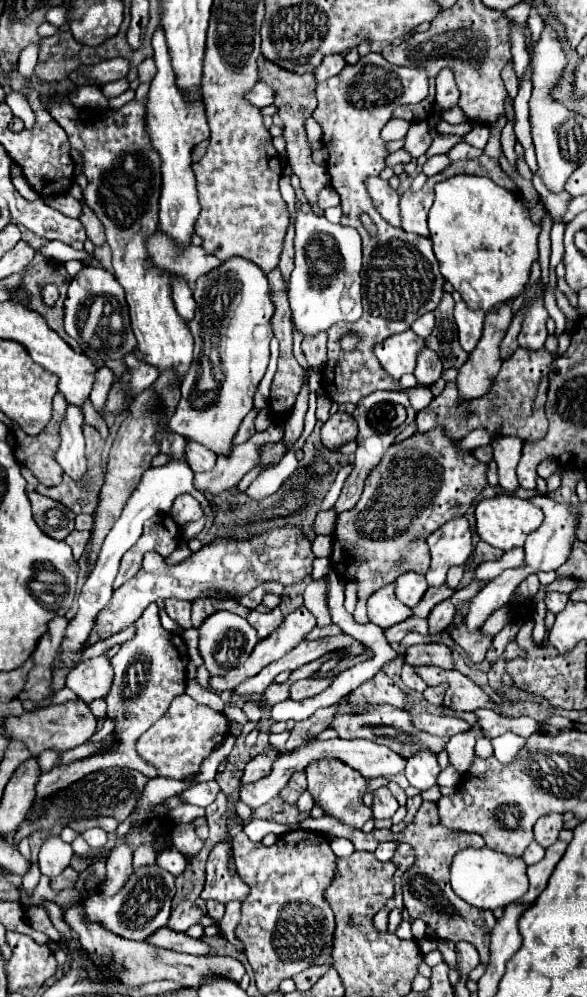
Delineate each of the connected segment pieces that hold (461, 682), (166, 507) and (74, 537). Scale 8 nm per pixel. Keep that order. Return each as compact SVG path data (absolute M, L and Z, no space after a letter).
M414 666L416 674L432 686L438 682L448 682L448 692L444 696L444 706L456 712L472 712L476 708L490 708L500 714L500 706L468 676L460 674L458 670L440 670L440 666Z
M168 428L164 430L158 430L156 432L156 442L160 446L160 452L166 454L170 460L160 466L160 468L148 468L144 474L142 474L142 480L140 484L136 486L136 490L132 492L132 496L128 498L124 510L122 510L122 516L116 520L116 524L112 526L112 530L108 532L106 540L104 540L104 546L100 550L100 556L98 556L98 562L94 566L94 570L90 572L80 596L78 596L78 612L74 614L74 618L70 620L68 628L66 628L66 634L64 634L64 640L62 640L62 646L60 646L60 658L62 658L62 666L58 670L54 670L52 674L52 686L54 690L60 690L64 688L64 680L66 680L66 668L70 668L78 656L82 654L84 646L86 646L86 638L92 630L92 624L94 624L94 618L96 614L108 604L114 588L112 588L112 582L116 578L116 572L118 572L118 564L120 564L120 558L122 554L140 538L142 534L142 524L156 516L156 514L162 514L162 512L170 512L170 506L172 502L180 496L180 494L192 494L200 503L205 515L208 515L214 521L214 513L212 506L203 494L196 492L194 486L192 486L192 478L194 478L194 472L192 468L188 466L188 460L186 460L186 446L188 446L188 438L184 438L182 434L176 434L176 432L170 432Z
M74 530L74 532L70 532L64 538L64 542L74 550L74 558L76 560L80 560L80 556L84 556L86 544L88 544L88 536L90 536L90 532L78 532L78 530Z

